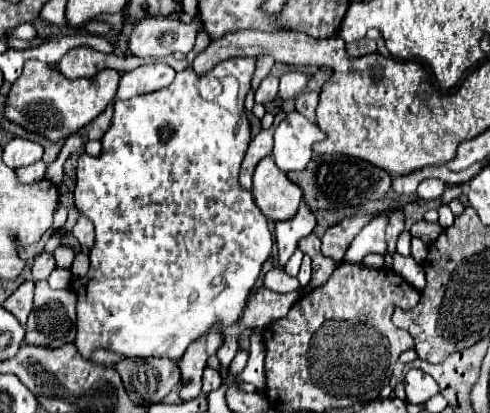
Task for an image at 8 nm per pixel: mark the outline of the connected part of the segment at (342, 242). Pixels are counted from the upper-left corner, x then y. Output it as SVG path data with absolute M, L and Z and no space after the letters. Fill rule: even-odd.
M358 214L358 216L352 216L352 218L346 218L342 220L340 224L332 226L324 236L322 236L322 254L340 262L344 258L344 252L346 248L350 246L352 238L372 221L370 216L364 216L364 214Z

